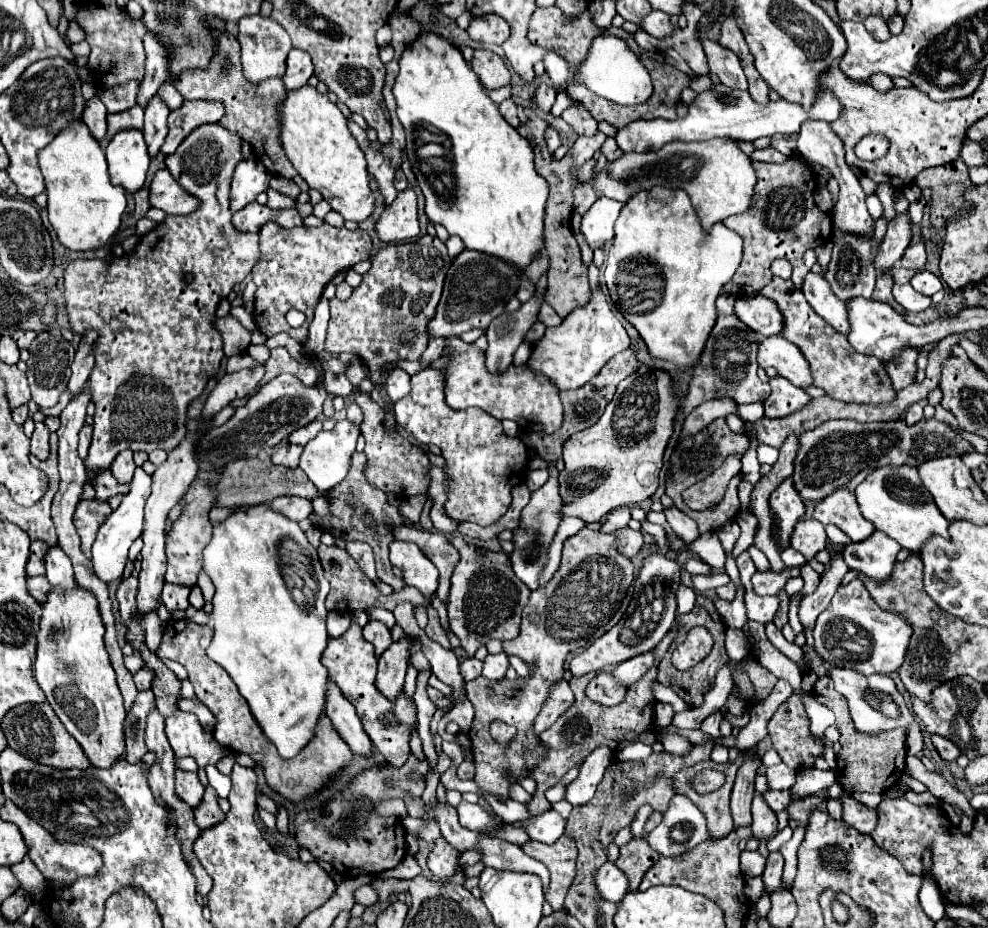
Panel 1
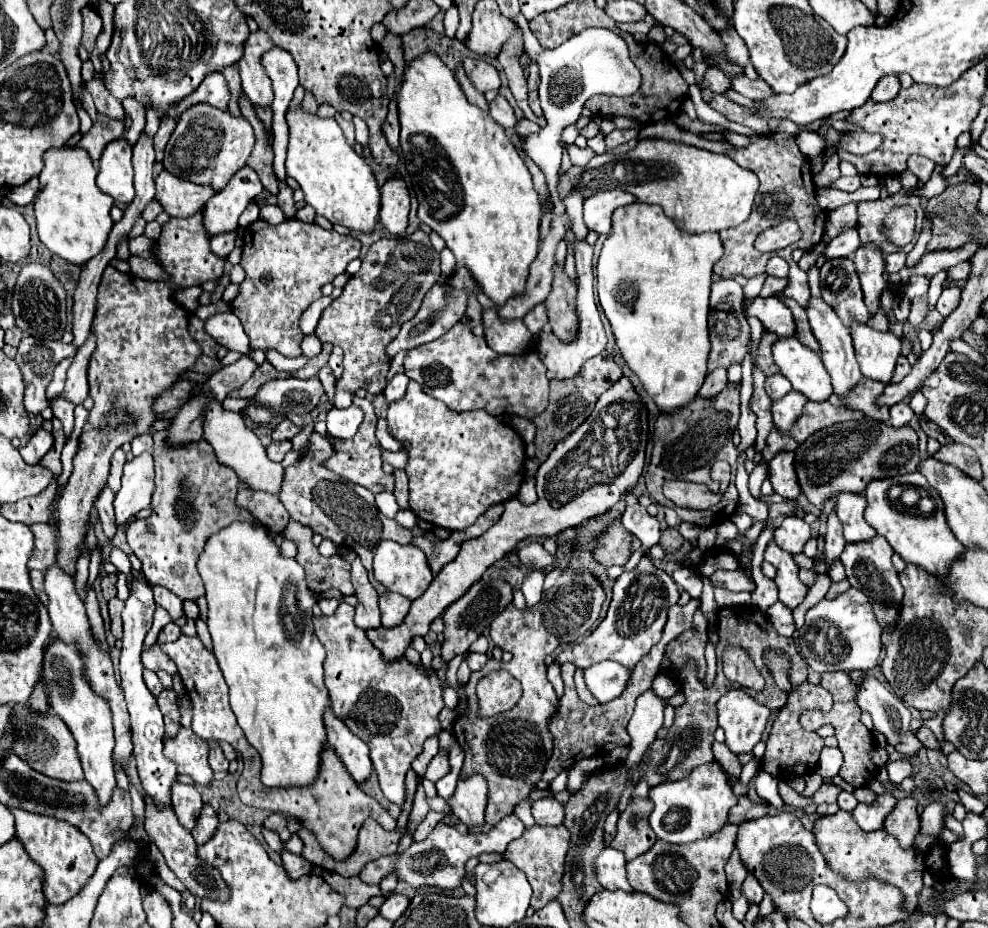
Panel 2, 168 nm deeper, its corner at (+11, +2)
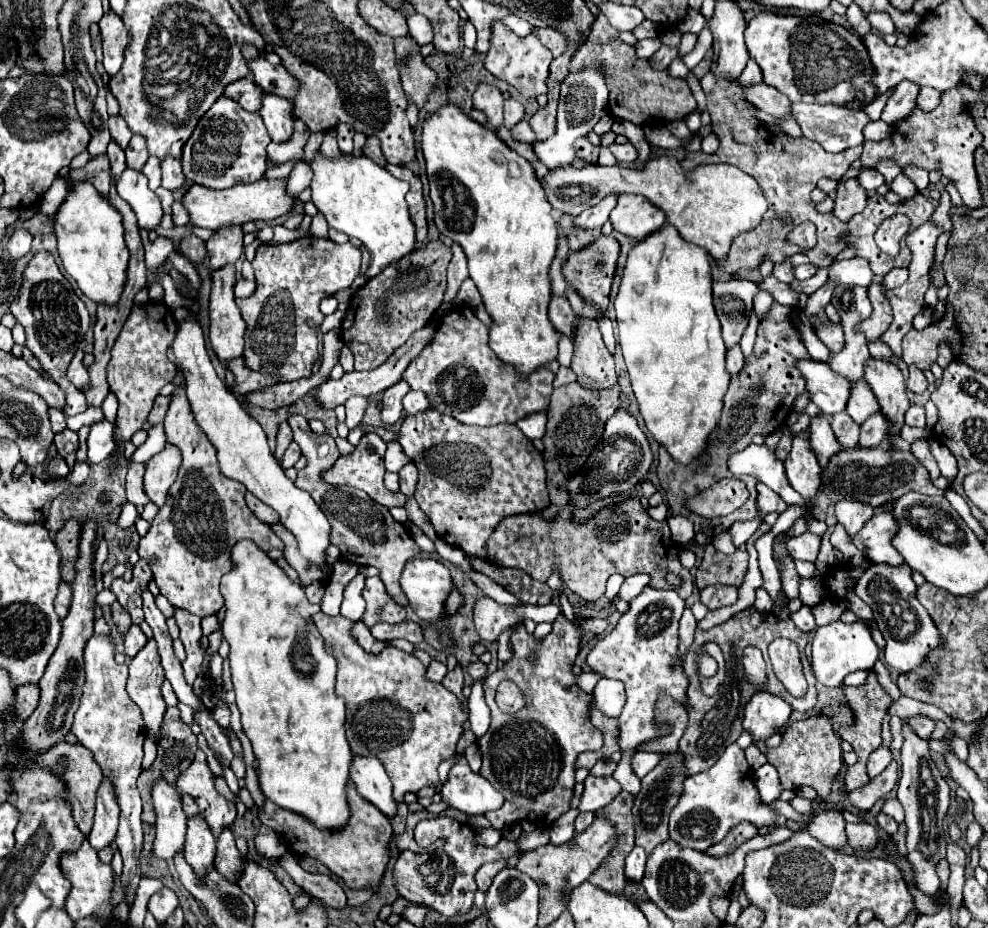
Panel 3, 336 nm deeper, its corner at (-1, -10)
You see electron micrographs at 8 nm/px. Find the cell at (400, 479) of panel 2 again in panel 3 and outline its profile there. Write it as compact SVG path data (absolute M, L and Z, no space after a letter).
M413 462L405 464L399 470L399 484L401 484L401 492L405 496L413 496L415 486L417 486L417 476L419 476L419 472L417 472L417 466Z

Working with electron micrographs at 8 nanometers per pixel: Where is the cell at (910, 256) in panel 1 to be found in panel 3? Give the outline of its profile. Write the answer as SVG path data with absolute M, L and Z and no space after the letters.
M893 268L883 276L881 284L883 288L897 288L899 284L903 284L903 280L907 280L907 268Z

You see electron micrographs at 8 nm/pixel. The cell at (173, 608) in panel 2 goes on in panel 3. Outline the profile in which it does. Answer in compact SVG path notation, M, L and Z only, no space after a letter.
M177 608L175 610L175 620L177 626L181 630L181 642L185 646L187 652L187 660L183 662L183 670L185 670L185 680L187 684L193 684L195 678L201 672L201 664L203 664L203 656L205 656L205 648L201 646L201 626L199 626L199 618L193 616L187 610Z

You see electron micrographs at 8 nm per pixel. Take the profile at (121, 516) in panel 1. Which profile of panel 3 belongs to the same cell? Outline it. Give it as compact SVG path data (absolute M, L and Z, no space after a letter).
M165 444L165 448L147 462L147 472L145 472L145 492L155 502L157 506L165 504L167 492L171 484L175 482L177 470L181 464L179 450L173 444Z

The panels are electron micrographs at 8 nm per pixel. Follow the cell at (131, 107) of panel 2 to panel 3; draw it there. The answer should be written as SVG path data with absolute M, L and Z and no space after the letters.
M133 136L127 150L127 166L133 168L133 170L143 170L149 154L147 154L147 146L145 146L145 140L141 136Z

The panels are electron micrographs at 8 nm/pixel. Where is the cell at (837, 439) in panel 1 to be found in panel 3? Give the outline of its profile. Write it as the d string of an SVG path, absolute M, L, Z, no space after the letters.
M851 448L843 450L831 458L831 464L823 470L823 486L821 490L827 494L831 502L839 500L859 500L873 508L879 508L887 500L897 500L899 496L915 490L921 494L939 492L929 482L927 470L919 464L919 460L911 452L903 450L887 450L887 448Z

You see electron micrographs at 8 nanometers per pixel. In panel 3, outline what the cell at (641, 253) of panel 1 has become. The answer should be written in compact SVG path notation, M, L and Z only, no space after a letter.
M665 224L631 250L619 294L615 298L619 346L625 356L639 412L645 418L645 426L651 436L665 446L671 458L679 464L689 464L703 454L703 448L707 448L707 440L719 424L723 396L729 386L729 374L725 370L725 342L713 308L711 284L709 254L683 240L675 226Z

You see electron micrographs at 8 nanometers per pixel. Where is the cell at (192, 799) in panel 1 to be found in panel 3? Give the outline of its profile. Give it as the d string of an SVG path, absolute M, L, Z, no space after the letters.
M195 816L187 822L185 860L199 878L203 878L209 868L213 868L215 838L201 816Z

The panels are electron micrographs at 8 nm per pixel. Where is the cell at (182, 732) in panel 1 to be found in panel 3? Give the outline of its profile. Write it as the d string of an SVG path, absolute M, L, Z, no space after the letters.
M197 750L193 764L185 772L181 772L177 788L179 792L189 794L197 802L199 814L205 818L215 838L219 838L219 832L223 832L223 828L231 828L237 814L235 804L227 802L215 790L213 774L209 770L207 756L203 750Z

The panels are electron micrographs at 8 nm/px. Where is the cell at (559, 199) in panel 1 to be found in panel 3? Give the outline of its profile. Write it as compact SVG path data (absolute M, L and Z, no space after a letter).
M593 318L575 320L575 354L571 370L583 388L607 390L617 384L613 356L607 352L597 322Z

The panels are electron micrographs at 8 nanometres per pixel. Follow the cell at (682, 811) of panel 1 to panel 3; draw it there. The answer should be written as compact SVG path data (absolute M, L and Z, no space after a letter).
M735 742L723 752L723 756L707 772L687 776L679 804L671 810L669 836L679 846L705 852L709 846L721 842L727 836L727 832L741 822L751 822L757 828L761 828L761 826L775 828L777 826L775 818L785 816L787 820L795 820L799 824L797 830L805 830L809 826L809 822L813 820L813 816L817 816L819 812L825 812L825 810L833 810L837 806L839 804L829 802L829 800L815 800L807 814L799 814L791 808L789 802L779 800L779 802L765 804L753 782L753 770L749 768L749 764L745 760L745 750L739 748L739 744Z

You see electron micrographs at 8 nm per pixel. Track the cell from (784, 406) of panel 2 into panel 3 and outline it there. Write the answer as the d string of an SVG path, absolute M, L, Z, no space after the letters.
M823 416L813 418L813 422L809 424L809 432L811 432L811 438L809 438L809 440L811 440L813 452L815 452L815 456L819 458L821 468L827 468L829 458L835 456L835 452L841 452L843 446L841 446L839 440L835 438L829 420L823 418Z

